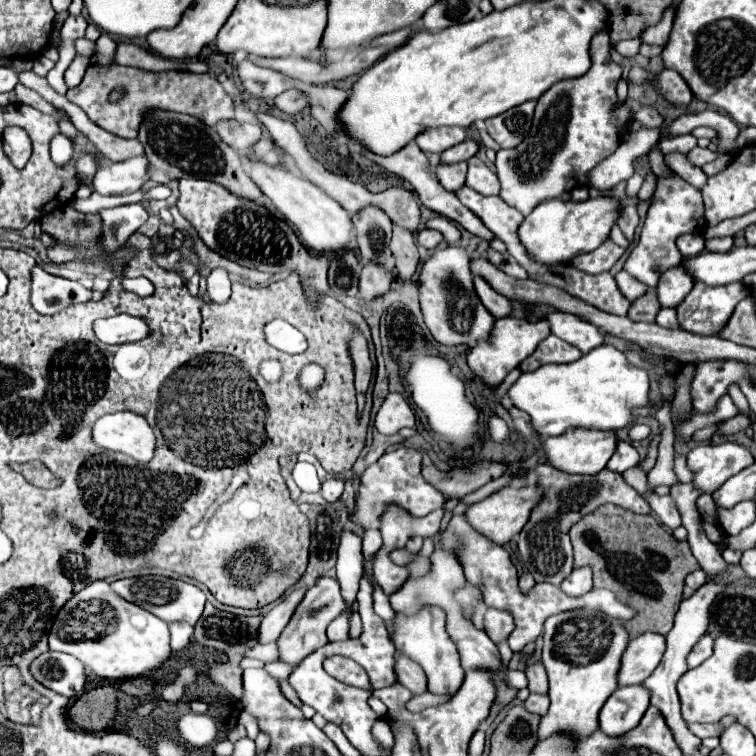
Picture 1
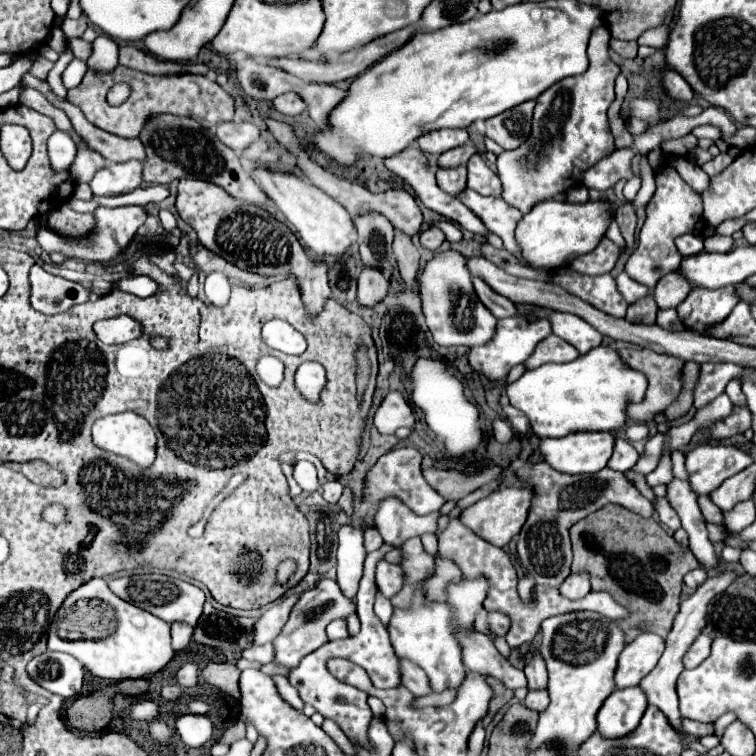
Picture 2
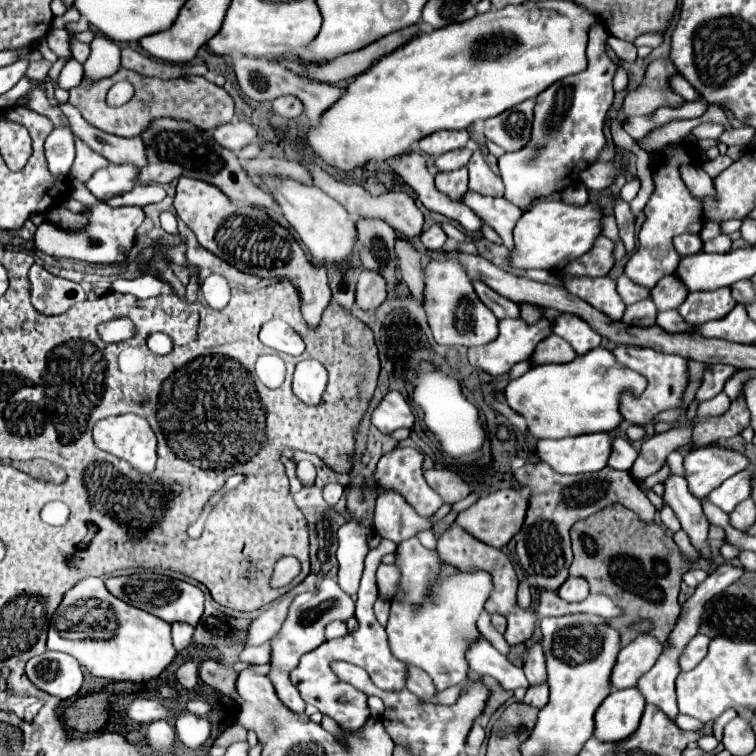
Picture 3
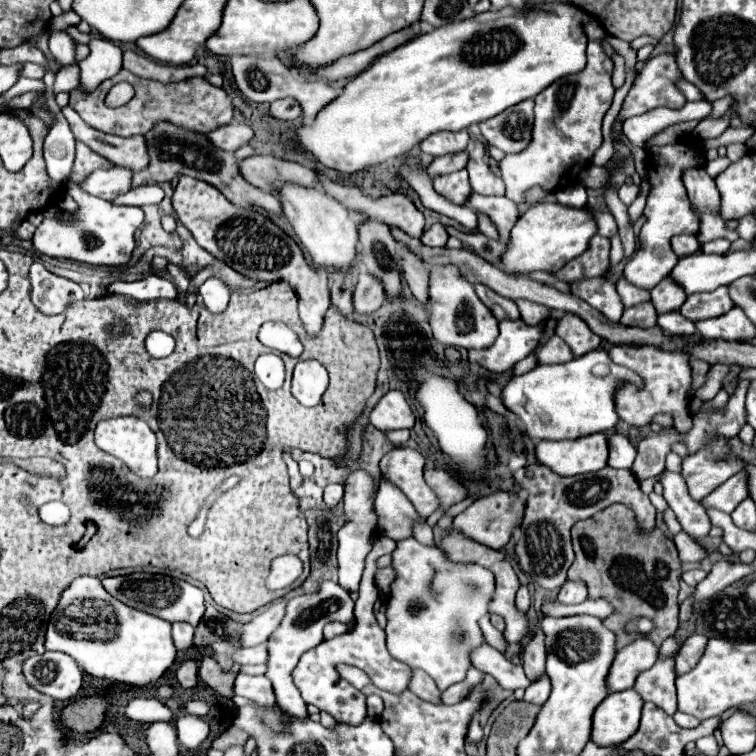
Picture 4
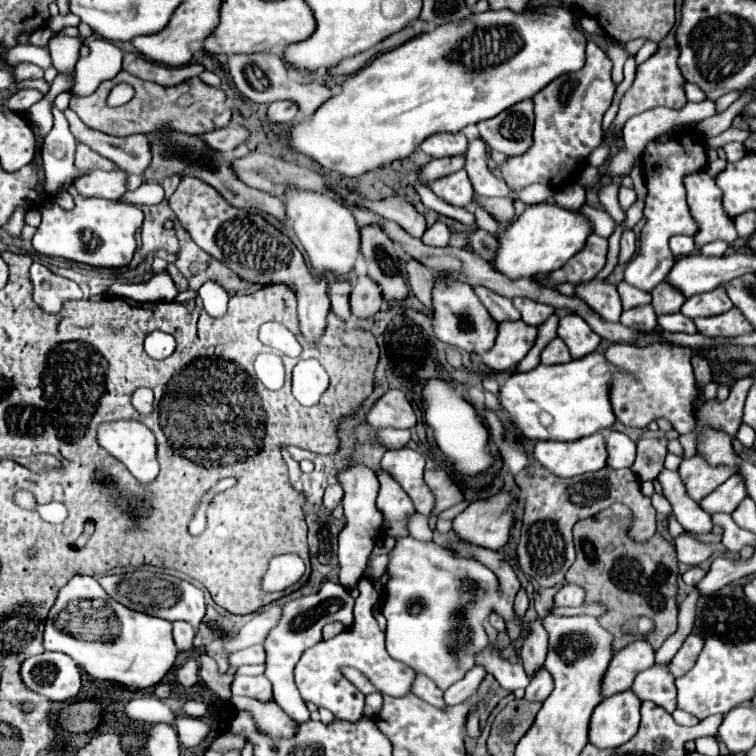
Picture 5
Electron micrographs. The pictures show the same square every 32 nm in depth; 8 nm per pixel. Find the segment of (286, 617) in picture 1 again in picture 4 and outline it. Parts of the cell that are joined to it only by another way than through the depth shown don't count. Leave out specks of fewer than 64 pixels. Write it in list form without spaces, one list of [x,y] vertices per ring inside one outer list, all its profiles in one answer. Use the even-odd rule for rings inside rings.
[[[280,598],[276,602],[272,602],[262,614],[258,614],[252,622],[244,624],[244,632],[238,640],[240,646],[258,646],[262,642],[266,642],[272,632],[280,626],[284,614],[286,614],[286,598]]]

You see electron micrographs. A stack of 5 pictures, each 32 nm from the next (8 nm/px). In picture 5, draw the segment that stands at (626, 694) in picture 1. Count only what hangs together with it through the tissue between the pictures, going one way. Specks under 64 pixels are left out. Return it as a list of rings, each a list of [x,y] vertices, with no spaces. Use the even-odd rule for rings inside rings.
[[[632,690],[604,698],[590,720],[590,744],[598,748],[626,744],[640,724],[640,704],[642,700]]]

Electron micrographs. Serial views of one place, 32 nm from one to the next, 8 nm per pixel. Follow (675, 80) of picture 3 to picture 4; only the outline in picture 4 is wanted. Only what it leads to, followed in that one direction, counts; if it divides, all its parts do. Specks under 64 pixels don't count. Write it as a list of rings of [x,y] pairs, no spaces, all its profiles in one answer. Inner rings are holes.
[[[680,78],[680,82],[678,82],[678,90],[686,96],[686,100],[702,100],[704,96],[700,94],[700,90],[694,86],[694,84],[690,84],[690,82],[686,82],[684,78]]]

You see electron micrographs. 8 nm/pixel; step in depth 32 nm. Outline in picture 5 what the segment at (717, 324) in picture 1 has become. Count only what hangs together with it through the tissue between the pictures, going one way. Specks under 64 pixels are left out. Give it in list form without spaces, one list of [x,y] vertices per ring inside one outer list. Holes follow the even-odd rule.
[[[716,288],[712,292],[704,292],[704,294],[696,294],[696,296],[686,298],[686,302],[684,302],[680,312],[694,320],[694,318],[706,318],[706,316],[724,314],[732,306],[734,304],[730,302],[730,298],[724,292],[724,288]]]

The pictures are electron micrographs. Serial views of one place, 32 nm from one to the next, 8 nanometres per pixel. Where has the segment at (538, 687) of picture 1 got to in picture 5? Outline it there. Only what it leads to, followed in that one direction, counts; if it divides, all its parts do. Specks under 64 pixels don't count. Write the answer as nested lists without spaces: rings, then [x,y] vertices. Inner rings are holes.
[[[540,620],[532,622],[530,632],[520,648],[522,666],[528,676],[532,676],[534,672],[540,672],[540,668],[544,668],[544,658],[546,658],[546,650],[548,650],[548,634],[544,634],[542,628],[544,626]]]

